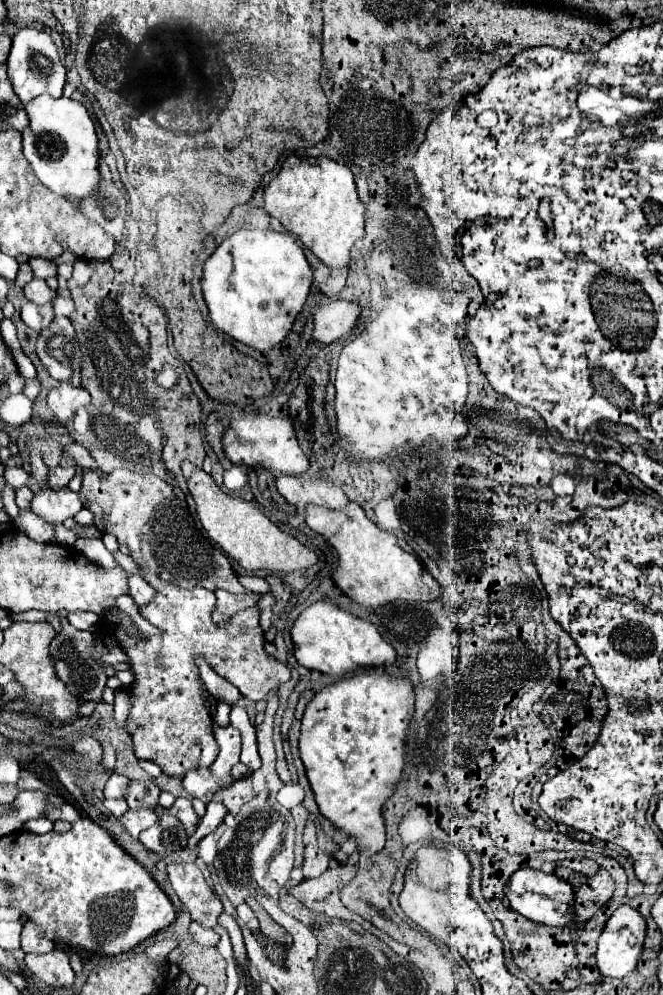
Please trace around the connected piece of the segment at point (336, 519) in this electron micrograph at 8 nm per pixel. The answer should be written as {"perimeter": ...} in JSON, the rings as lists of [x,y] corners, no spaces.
{"perimeter":[[[348,503],[344,509],[326,509],[320,505],[306,507],[306,525],[326,537],[338,553],[338,567],[332,575],[334,583],[356,603],[380,607],[396,599],[434,601],[440,597],[440,585],[430,577],[412,547],[394,533],[378,529],[358,503]]]}

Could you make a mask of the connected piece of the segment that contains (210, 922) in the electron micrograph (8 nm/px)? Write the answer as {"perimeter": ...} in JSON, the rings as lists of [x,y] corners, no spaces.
{"perimeter":[[[194,863],[168,865],[168,877],[178,899],[186,905],[192,919],[202,927],[214,927],[222,913],[218,895],[204,881],[202,871]]]}

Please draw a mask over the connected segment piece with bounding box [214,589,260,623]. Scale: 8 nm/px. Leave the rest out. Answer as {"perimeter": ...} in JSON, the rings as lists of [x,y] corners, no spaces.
{"perimeter":[[[216,591],[216,611],[214,611],[214,621],[224,623],[232,615],[236,615],[242,609],[248,609],[260,601],[260,593],[244,593],[244,595],[232,595],[228,591]]]}

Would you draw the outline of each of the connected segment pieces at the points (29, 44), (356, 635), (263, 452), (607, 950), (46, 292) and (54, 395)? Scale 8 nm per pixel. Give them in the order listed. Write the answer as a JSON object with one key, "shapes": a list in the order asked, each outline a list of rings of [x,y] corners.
{"shapes":[[[[24,27],[12,37],[12,49],[8,55],[8,79],[14,87],[14,93],[20,97],[22,103],[48,93],[52,97],[60,97],[64,83],[66,83],[66,69],[58,57],[58,49],[52,37],[46,31],[38,31],[34,27]]],[[[316,601],[308,605],[294,621],[290,635],[294,641],[296,661],[306,669],[314,669],[332,677],[342,677],[360,667],[388,667],[396,661],[394,649],[380,637],[372,623],[328,601]]],[[[250,413],[244,417],[238,417],[230,423],[230,427],[224,431],[222,447],[226,457],[232,463],[246,465],[246,467],[262,467],[268,471],[292,475],[292,473],[304,473],[308,469],[308,457],[300,449],[296,435],[294,435],[294,423],[290,417],[268,417],[262,413]]],[[[622,905],[614,911],[614,915],[608,919],[600,939],[598,939],[598,949],[596,949],[596,963],[598,963],[598,973],[602,977],[616,977],[622,979],[626,977],[638,963],[638,955],[642,951],[642,943],[644,943],[644,935],[646,935],[646,923],[640,917],[640,913],[636,909],[632,909],[630,905]]],[[[34,277],[34,279],[24,287],[24,295],[26,295],[26,299],[42,305],[42,303],[52,301],[52,299],[56,297],[56,291],[52,291],[52,289],[46,285],[44,279],[36,279],[36,277]]],[[[62,381],[48,393],[48,407],[54,411],[58,419],[70,419],[80,407],[90,403],[90,393],[82,387],[74,387],[68,381]]]]}

